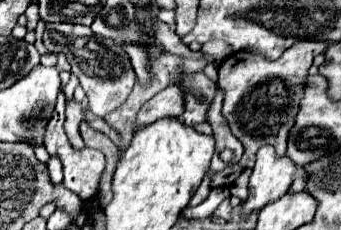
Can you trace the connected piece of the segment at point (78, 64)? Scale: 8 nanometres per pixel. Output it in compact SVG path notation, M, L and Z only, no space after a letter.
M49 23L43 33L43 45L53 53L61 51L67 55L71 63L71 71L77 73L81 87L87 93L89 109L97 117L105 117L111 111L119 109L127 101L133 85L137 83L135 71L131 67L131 59L127 59L127 53L123 51L123 47L113 39L95 35L91 27L69 25L69 23Z

